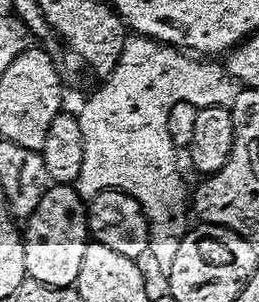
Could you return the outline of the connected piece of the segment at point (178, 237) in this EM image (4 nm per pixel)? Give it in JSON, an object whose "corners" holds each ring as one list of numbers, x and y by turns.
{"corners":[[127,37,124,52,113,73,105,79,106,84,87,100,82,114,77,115,84,136,84,168,81,169,81,176,74,183,75,190,85,202,108,190,120,190,132,195,151,221,148,252,162,272,170,270,177,249,182,243,182,237,190,226,186,186,182,172,178,168,179,151,172,144,172,136,168,136,168,112,172,112,172,108,181,102,199,108,233,107,238,99,239,83,235,82,225,65,218,63,217,66,214,62,217,61,199,60,177,46,167,46,165,42,156,42,153,38]]}

